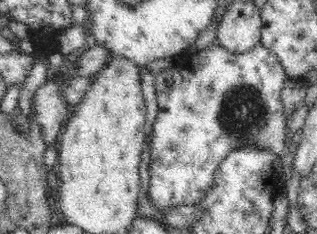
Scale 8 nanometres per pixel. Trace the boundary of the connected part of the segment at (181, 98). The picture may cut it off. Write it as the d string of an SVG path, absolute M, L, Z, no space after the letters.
M214 41L203 50L184 53L174 65L154 76L158 114L148 139L151 158L148 196L159 212L165 214L173 206L197 205L213 186L219 164L237 148L268 148L283 156L286 119L281 90L288 78L281 61L268 48L259 44L251 49L233 55Z

